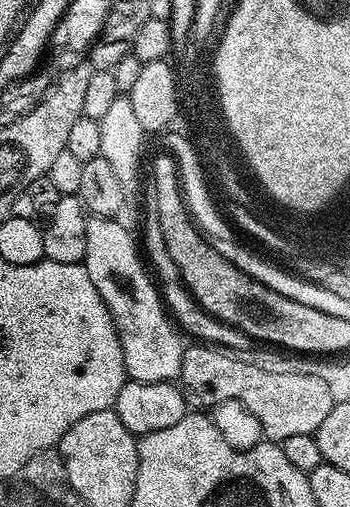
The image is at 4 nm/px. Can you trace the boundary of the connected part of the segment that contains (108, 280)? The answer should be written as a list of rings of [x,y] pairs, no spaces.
[[[90,216],[87,223],[87,255],[83,264],[87,275],[91,275],[91,283],[95,283],[95,291],[99,291],[117,328],[126,378],[139,383],[176,382],[181,376],[181,364],[187,345],[186,342],[181,342],[182,334],[175,328],[162,302],[162,294],[143,260],[138,238],[133,238],[132,231],[121,222],[121,219]]]

